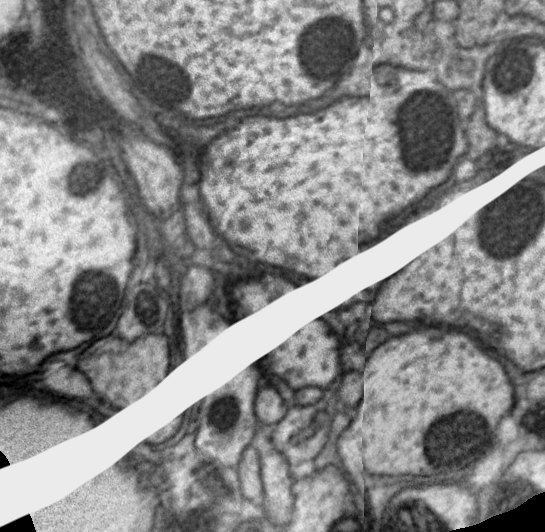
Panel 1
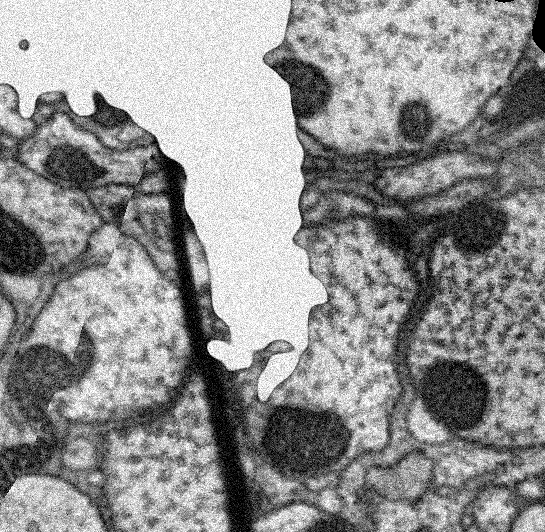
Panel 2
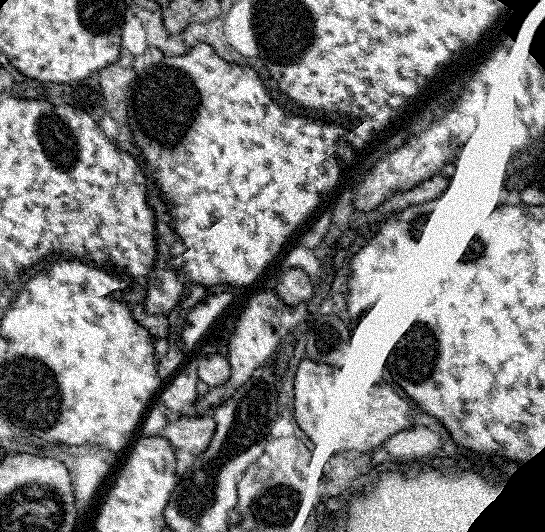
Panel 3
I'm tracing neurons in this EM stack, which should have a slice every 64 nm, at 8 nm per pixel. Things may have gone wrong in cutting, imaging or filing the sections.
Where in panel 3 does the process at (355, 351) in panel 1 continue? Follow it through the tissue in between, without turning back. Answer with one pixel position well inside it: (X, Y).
(164, 291)

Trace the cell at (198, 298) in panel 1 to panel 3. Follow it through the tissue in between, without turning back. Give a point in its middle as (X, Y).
(294, 285)

